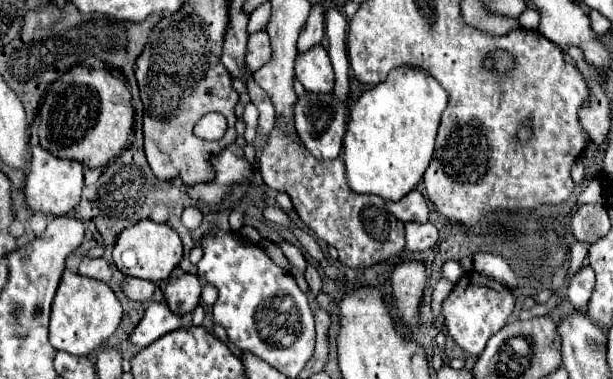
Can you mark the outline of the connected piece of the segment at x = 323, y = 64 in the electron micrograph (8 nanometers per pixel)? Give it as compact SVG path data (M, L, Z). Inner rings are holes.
M319 45L307 51L305 55L297 55L295 77L307 91L331 93L335 85L335 73L327 51Z

